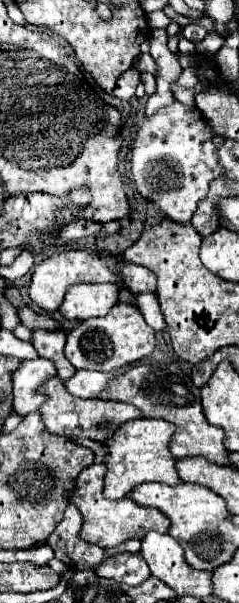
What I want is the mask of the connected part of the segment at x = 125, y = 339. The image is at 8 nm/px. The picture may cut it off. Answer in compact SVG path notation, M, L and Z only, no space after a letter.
M117 303L105 317L85 319L79 327L67 333L65 355L75 369L117 371L133 361L149 355L155 347L155 331L145 323L137 307Z

